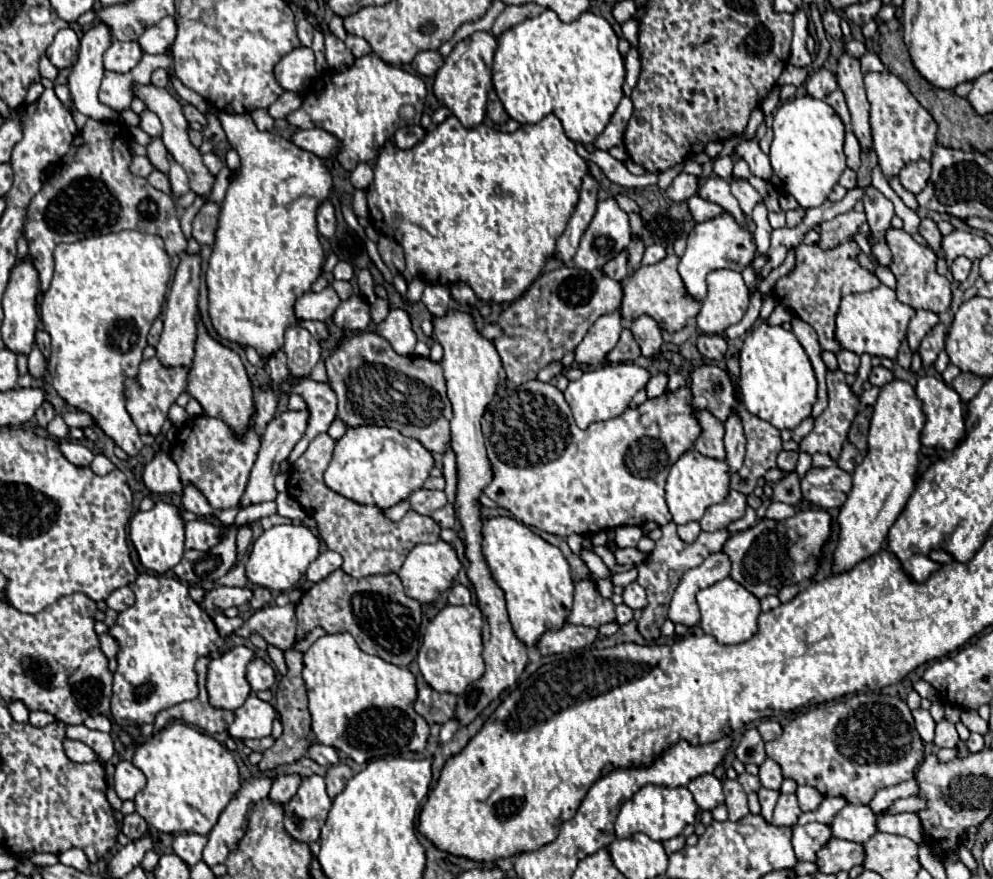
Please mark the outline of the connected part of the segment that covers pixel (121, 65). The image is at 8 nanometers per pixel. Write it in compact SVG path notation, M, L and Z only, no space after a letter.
M113 41L111 47L105 51L105 69L127 73L139 63L141 57L143 57L143 51L137 41L127 41L127 43Z

